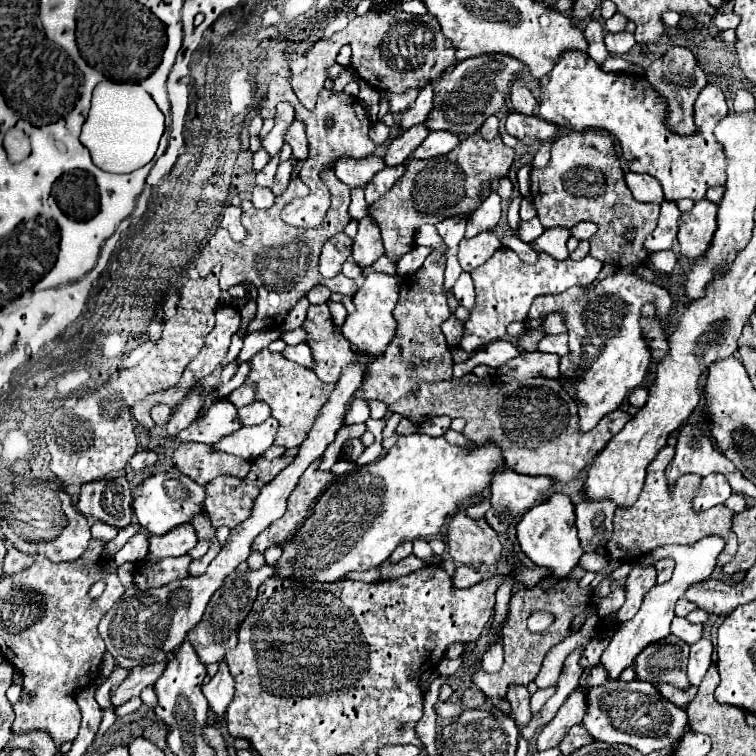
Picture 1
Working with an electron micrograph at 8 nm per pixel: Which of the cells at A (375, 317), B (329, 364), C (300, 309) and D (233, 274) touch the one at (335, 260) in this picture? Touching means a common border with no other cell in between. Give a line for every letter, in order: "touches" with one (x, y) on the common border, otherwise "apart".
A: apart
B: apart
C: apart
D: touches (319, 257)

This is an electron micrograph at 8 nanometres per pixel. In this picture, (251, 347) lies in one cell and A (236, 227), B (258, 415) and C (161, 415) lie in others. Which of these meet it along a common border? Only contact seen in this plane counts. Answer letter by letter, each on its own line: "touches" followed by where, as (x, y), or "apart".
A: apart
B: apart
C: apart

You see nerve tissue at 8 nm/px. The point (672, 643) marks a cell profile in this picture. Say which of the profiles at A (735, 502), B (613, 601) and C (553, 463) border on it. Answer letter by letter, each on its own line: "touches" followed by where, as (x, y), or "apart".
A: apart
B: apart
C: apart

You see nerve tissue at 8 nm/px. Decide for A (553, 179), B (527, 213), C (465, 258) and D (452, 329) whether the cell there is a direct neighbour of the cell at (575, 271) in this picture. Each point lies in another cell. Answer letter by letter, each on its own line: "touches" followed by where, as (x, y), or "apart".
A: touches (596, 259)
B: apart
C: touches (487, 259)
D: touches (462, 334)

